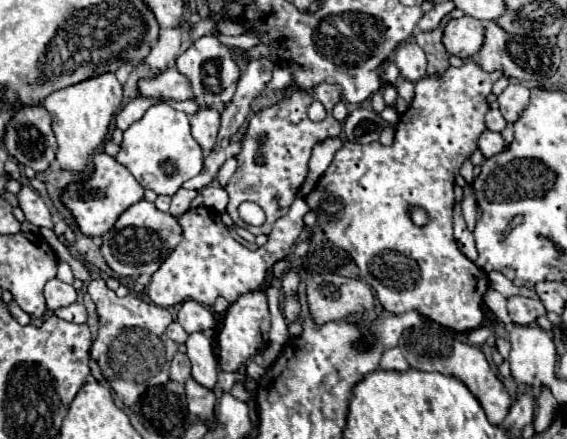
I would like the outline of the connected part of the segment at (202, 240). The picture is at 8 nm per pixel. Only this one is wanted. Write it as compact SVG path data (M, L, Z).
M296 197L290 211L274 223L274 227L278 227L278 241L268 239L264 247L248 251L230 235L230 229L222 223L220 213L206 207L188 209L182 217L178 217L184 239L152 275L152 281L148 285L148 297L158 307L172 307L188 299L212 307L216 297L224 297L226 301L234 303L240 295L258 289L266 279L266 271L290 253L290 247L304 231L302 217L308 211L310 207L304 197Z

